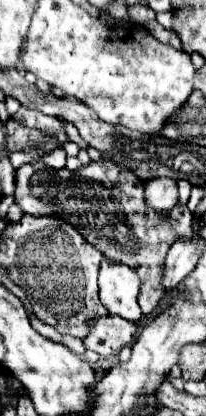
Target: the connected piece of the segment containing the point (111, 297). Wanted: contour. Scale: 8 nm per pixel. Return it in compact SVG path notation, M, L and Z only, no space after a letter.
M103 258L99 270L99 294L111 314L117 314L131 322L139 322L139 318L143 316L137 304L139 288L141 280L133 268Z

